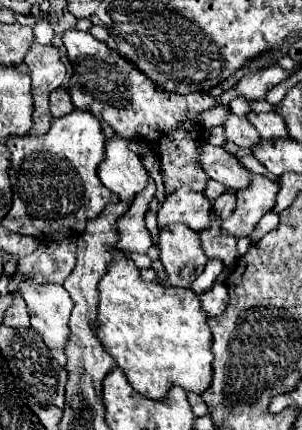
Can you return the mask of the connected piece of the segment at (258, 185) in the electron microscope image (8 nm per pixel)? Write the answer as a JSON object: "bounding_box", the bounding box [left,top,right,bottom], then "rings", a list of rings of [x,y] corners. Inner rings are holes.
{"bounding_box":[221,174,281,238],"rings":[[[251,174],[251,176],[253,184],[249,184],[249,188],[241,188],[241,192],[235,192],[237,196],[235,212],[221,222],[223,232],[233,234],[235,238],[249,236],[253,232],[261,216],[273,208],[277,192],[281,190],[281,184],[269,180],[267,176],[261,174]]]}

